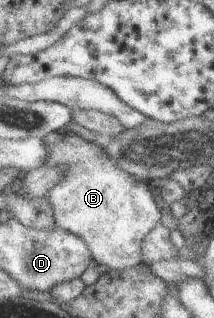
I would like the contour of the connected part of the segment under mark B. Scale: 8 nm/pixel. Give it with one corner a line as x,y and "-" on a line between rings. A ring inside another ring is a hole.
47,133
42,139
48,151
42,166
64,171
62,179
42,195
52,207
54,224
84,241
91,253
91,263
112,271
127,270
141,263
142,240
160,219
147,182
122,171
116,161
102,153
102,146
78,135

